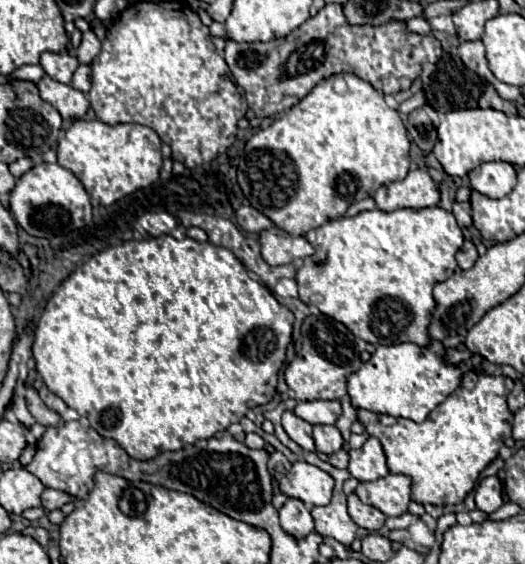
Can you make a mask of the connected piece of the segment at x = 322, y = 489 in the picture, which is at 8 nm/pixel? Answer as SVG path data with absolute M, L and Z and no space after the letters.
M306 461L294 463L280 479L280 491L284 495L300 499L308 505L328 505L332 499L332 487L334 479Z

